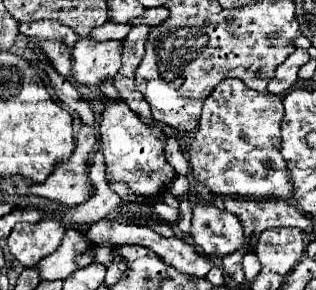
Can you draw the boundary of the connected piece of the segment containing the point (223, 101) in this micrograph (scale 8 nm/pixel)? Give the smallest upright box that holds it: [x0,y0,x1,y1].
[189,80,295,202]

